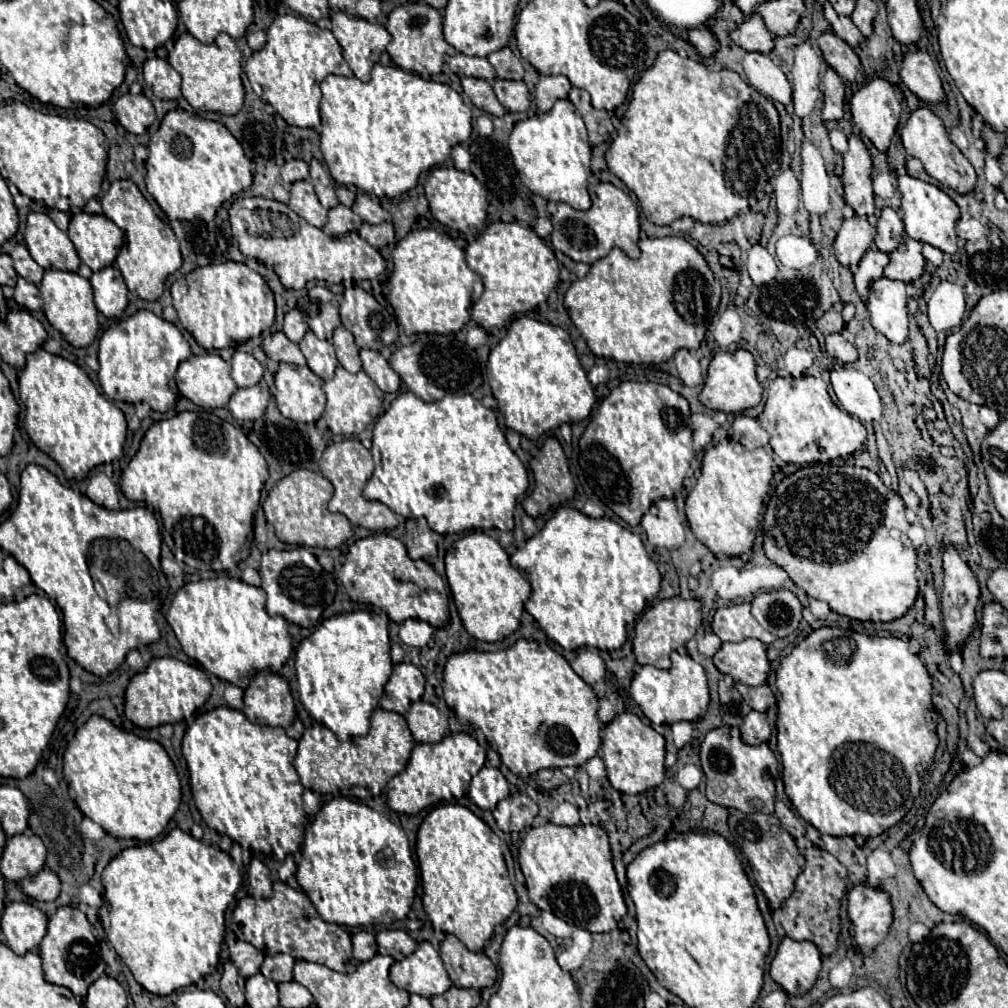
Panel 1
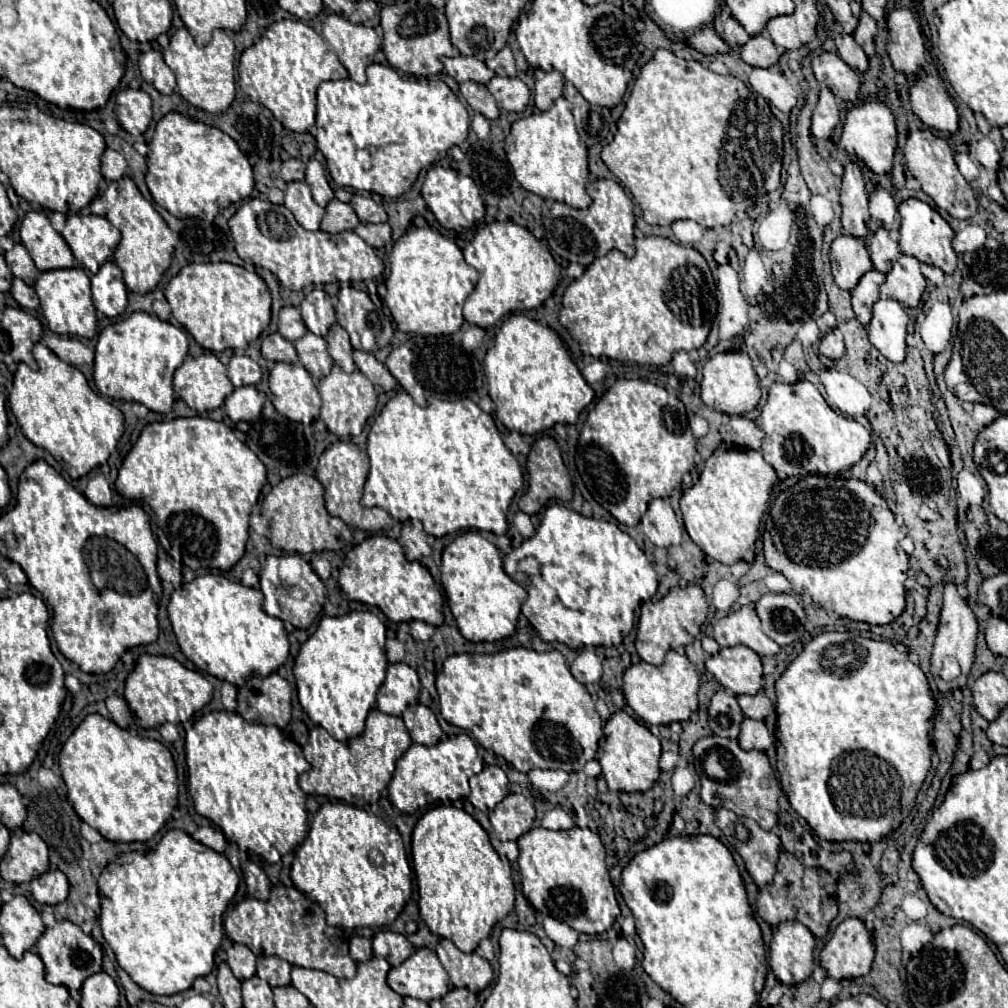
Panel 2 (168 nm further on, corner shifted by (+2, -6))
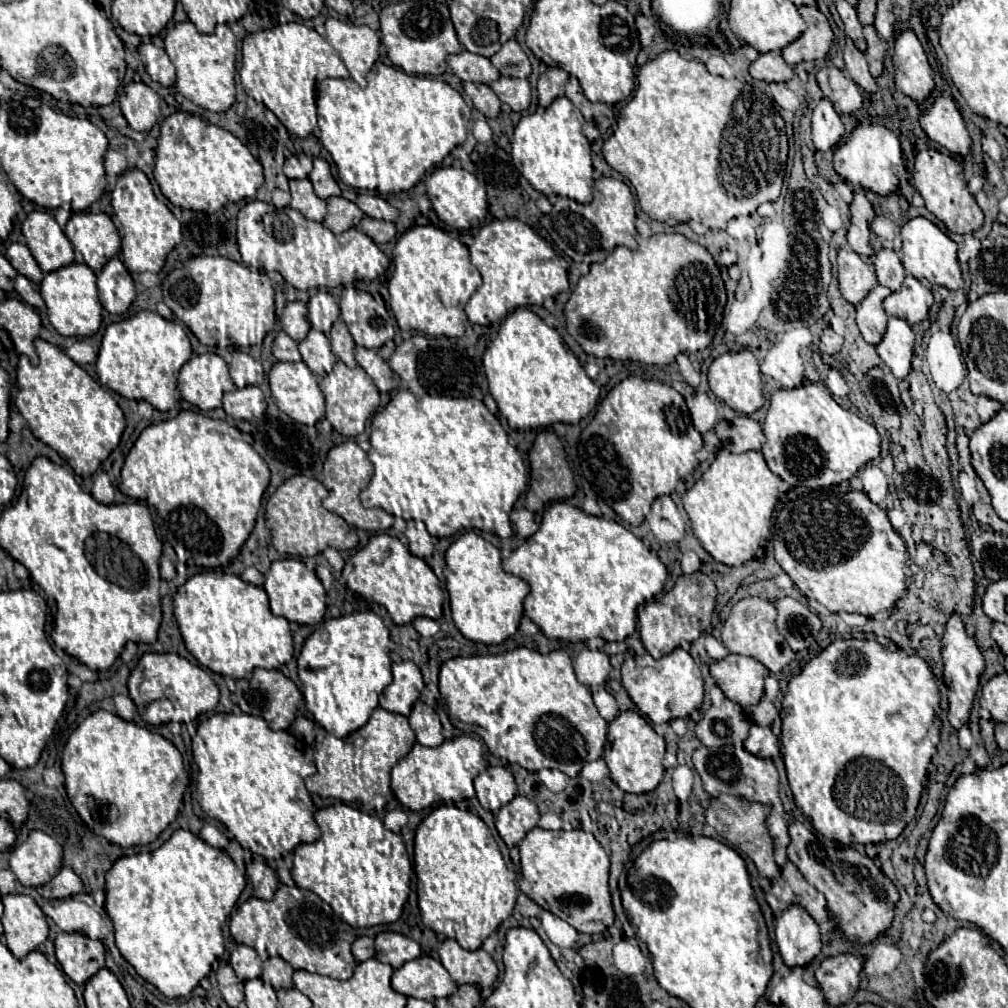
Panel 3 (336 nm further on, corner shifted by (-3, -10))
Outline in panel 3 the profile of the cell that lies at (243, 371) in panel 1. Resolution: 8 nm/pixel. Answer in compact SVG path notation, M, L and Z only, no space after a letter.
M234 352L234 358L230 362L230 378L238 388L260 386L264 380L264 370L262 370L262 364L254 360L250 354Z

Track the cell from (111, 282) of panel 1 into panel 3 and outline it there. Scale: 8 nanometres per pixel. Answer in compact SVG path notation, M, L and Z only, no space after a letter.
M112 258L98 274L98 294L110 314L124 314L134 300L134 282L120 258Z

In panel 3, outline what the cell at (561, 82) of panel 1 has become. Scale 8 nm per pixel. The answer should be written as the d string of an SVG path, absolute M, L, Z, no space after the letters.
M548 68L544 76L538 78L538 102L542 108L548 108L558 96L564 94L564 84L568 74L562 68Z

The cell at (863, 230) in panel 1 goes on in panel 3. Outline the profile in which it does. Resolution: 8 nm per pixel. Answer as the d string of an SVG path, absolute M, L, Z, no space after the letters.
M838 250L838 282L840 292L850 304L858 304L878 284L872 266L854 250Z

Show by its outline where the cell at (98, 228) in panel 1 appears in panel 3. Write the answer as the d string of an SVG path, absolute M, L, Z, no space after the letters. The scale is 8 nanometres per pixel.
M72 214L64 228L64 234L96 274L110 258L118 256L120 252L120 234L112 218L106 214Z

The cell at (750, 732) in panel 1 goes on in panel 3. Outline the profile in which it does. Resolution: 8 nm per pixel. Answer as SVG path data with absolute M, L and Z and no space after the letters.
M758 724L750 726L750 734L744 742L744 748L758 758L776 758L780 754L778 738L772 734L770 728L764 728Z

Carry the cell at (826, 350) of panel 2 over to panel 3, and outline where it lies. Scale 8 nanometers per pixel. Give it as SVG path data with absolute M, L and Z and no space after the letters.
M826 328L826 330L822 332L822 336L820 336L820 352L822 352L822 354L834 356L834 354L840 352L842 344L844 344L844 338L838 336L832 328Z

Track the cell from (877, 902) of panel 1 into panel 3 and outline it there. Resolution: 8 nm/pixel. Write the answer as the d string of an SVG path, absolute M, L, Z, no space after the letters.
M836 954L820 962L816 970L816 980L826 994L826 1002L840 1006L850 1002L850 998L860 988L860 972L864 968L864 956L860 954Z

